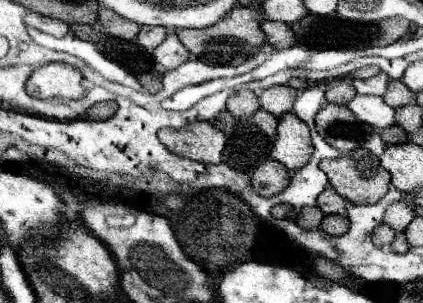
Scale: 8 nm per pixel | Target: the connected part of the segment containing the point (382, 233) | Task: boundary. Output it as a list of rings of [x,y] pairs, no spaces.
[[[378,225],[376,229],[374,229],[374,233],[372,233],[372,241],[374,241],[374,245],[376,247],[384,247],[384,245],[390,245],[392,243],[392,239],[394,239],[394,231],[390,231],[388,229],[388,225]]]

